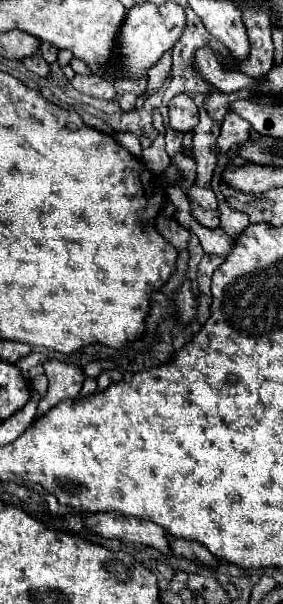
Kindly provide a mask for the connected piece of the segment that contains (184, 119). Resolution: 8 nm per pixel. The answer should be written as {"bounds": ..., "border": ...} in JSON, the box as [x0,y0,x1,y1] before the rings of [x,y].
{"bounds":[169,94,199,132],"border":[[[177,94],[169,102],[169,126],[177,132],[191,132],[199,122],[199,112],[195,102],[187,94]]]}

